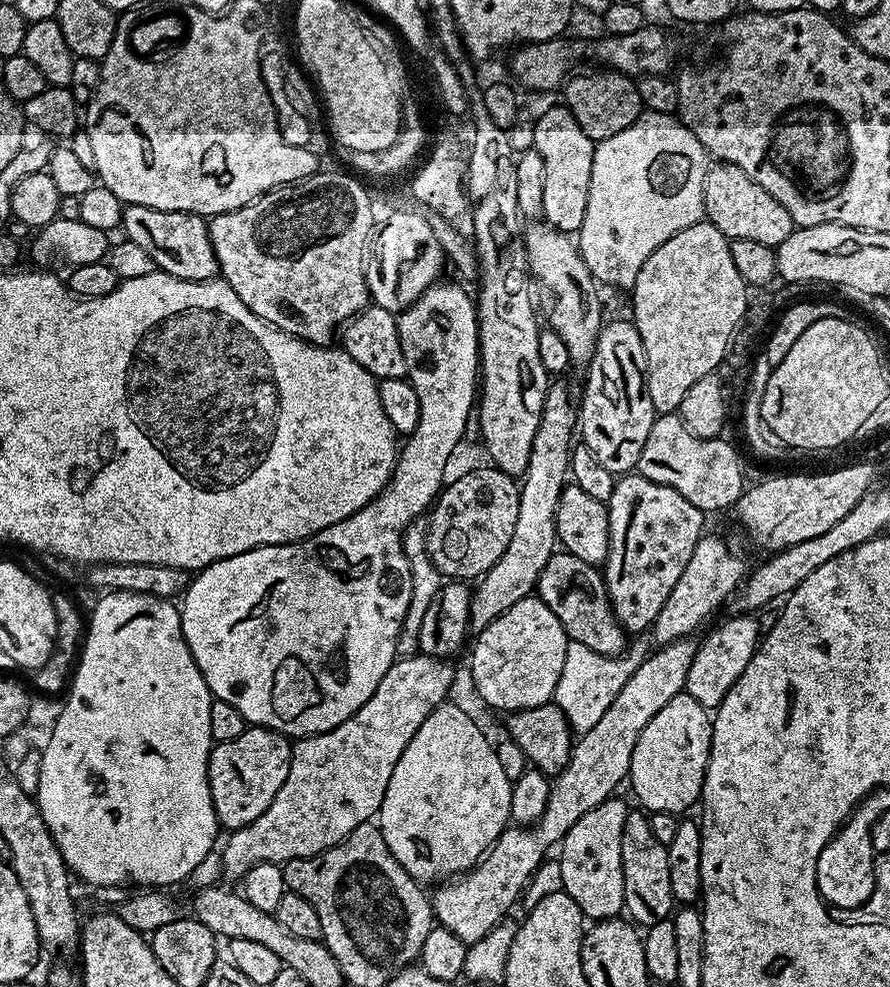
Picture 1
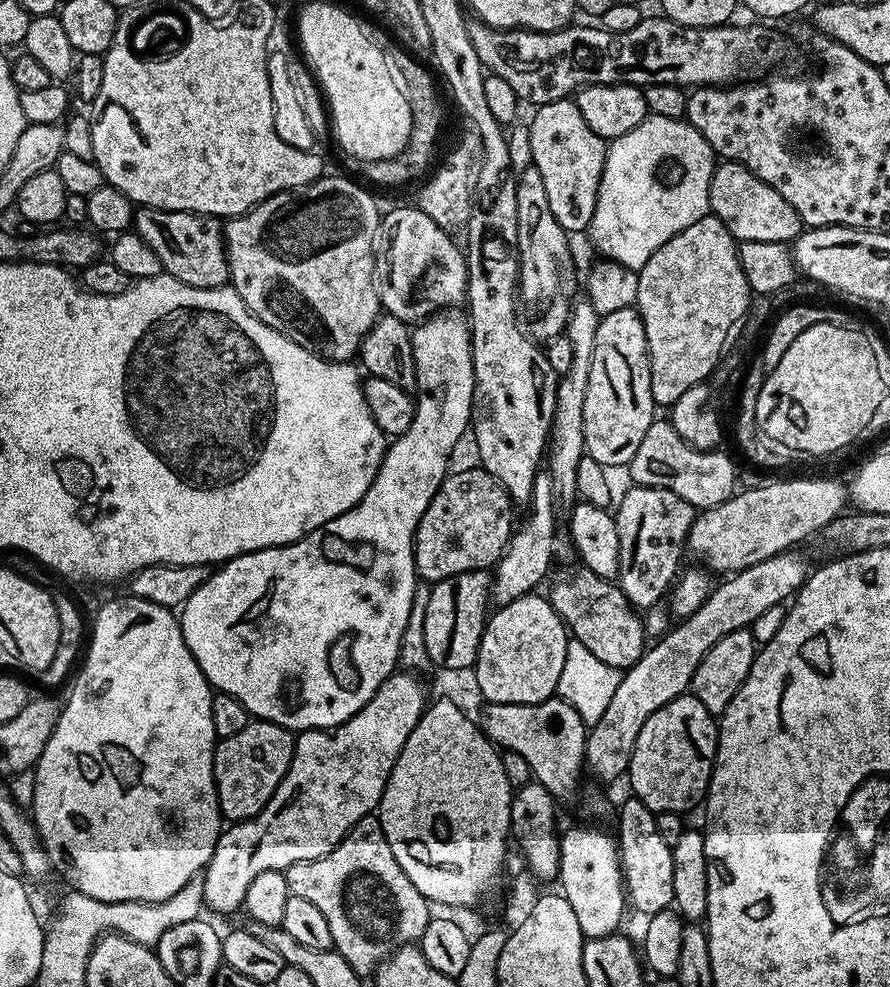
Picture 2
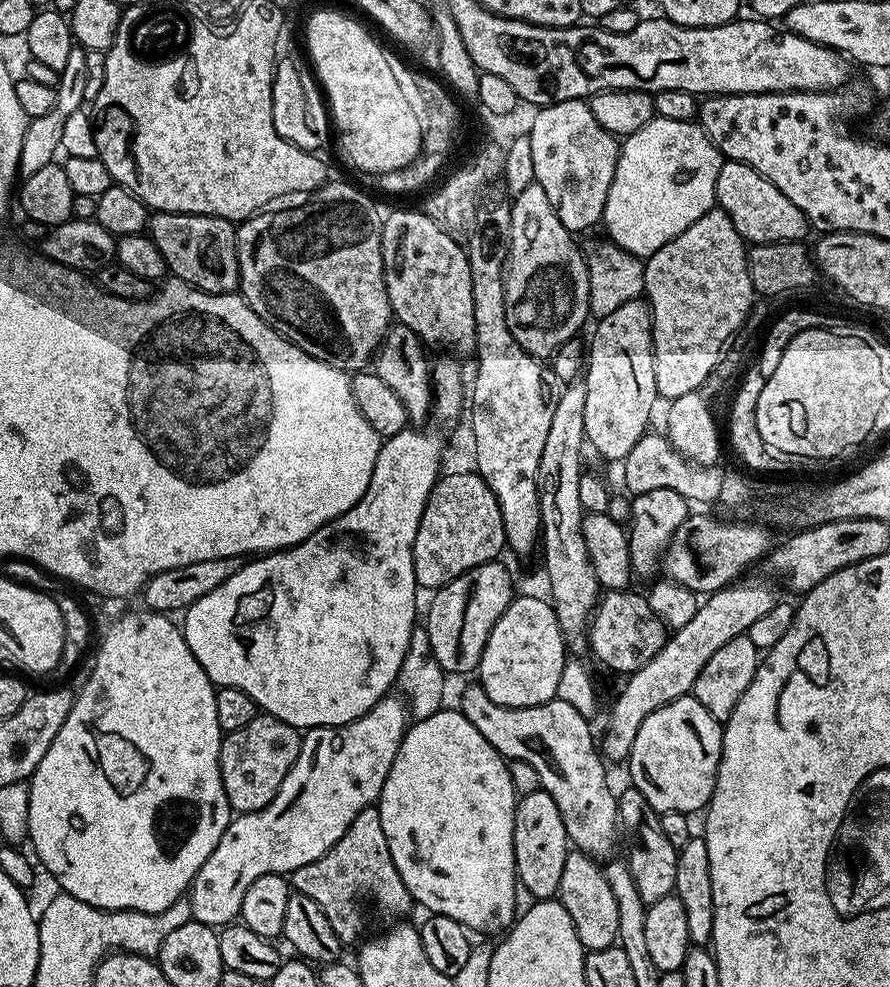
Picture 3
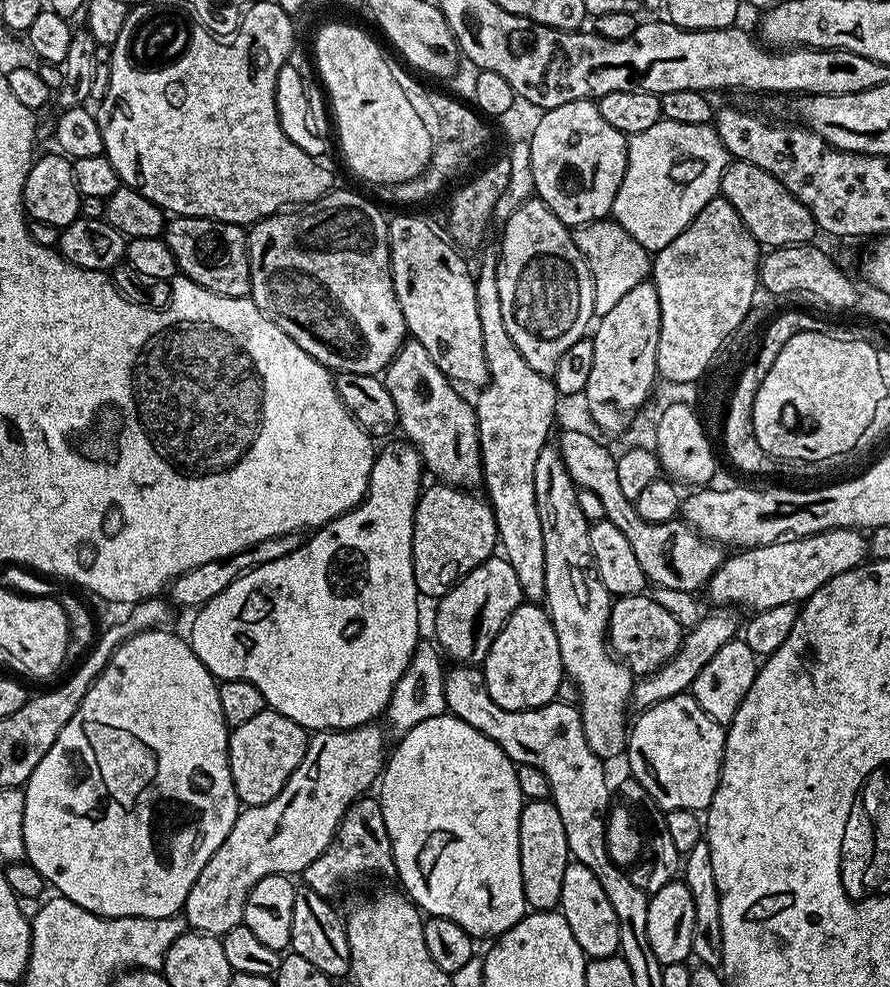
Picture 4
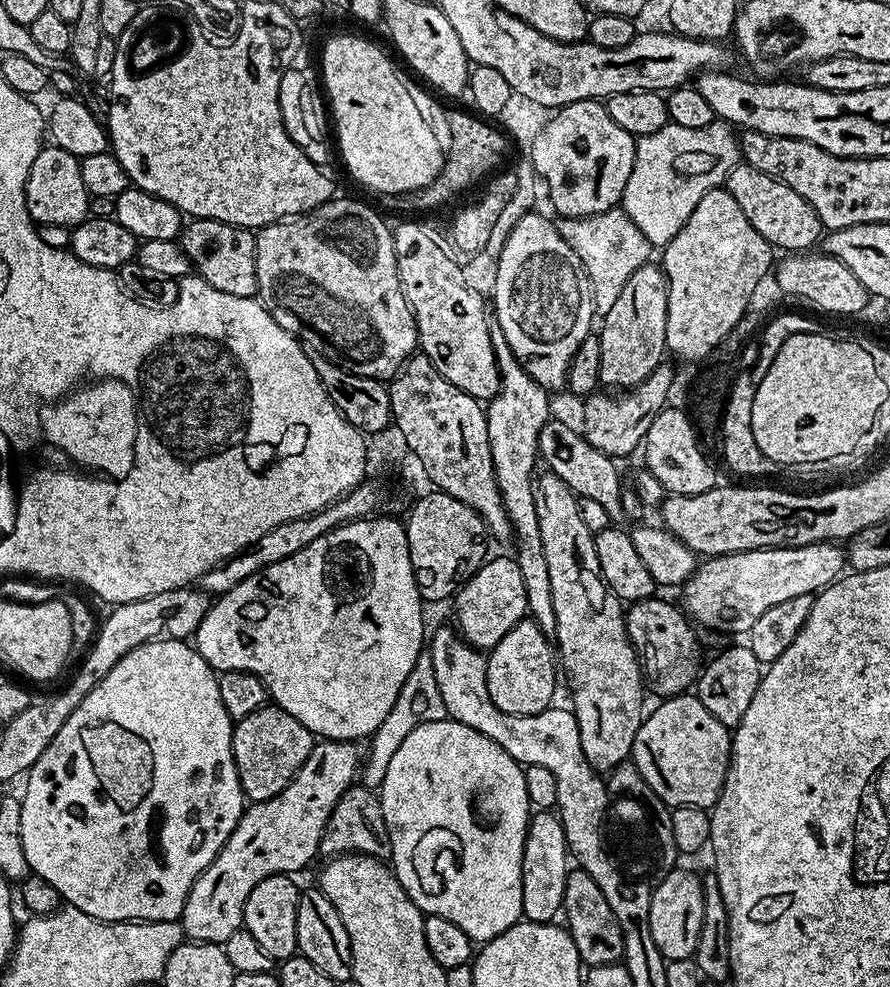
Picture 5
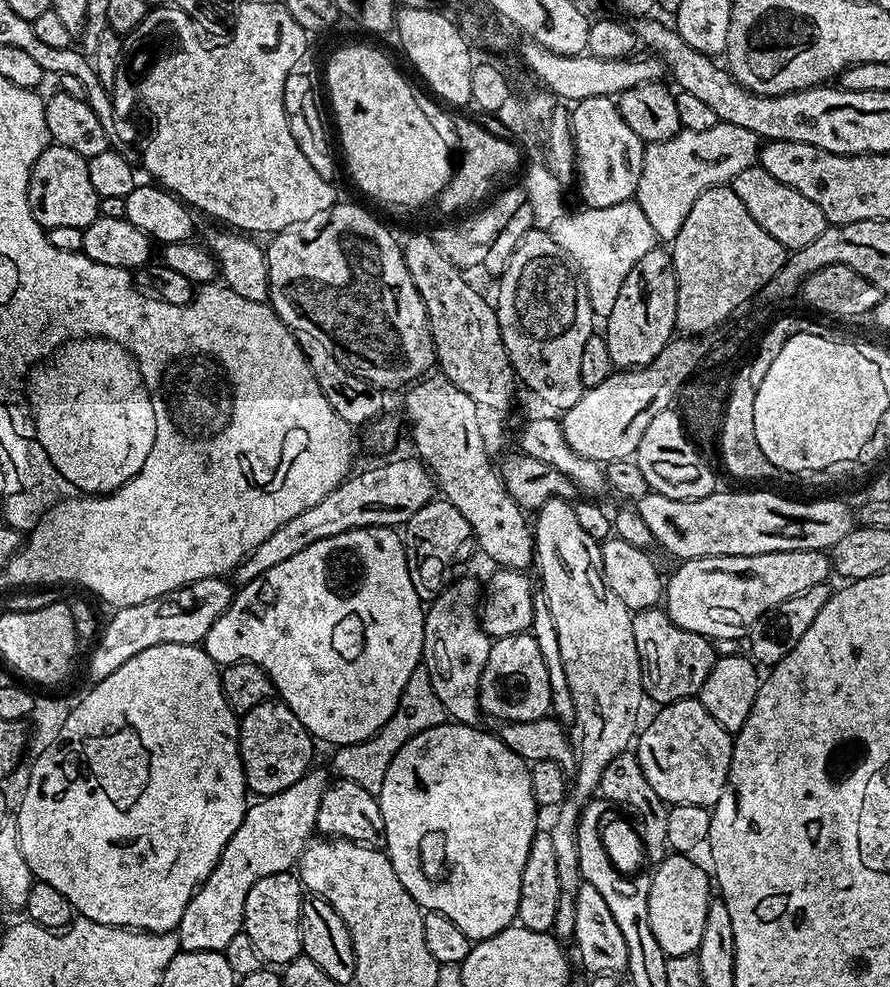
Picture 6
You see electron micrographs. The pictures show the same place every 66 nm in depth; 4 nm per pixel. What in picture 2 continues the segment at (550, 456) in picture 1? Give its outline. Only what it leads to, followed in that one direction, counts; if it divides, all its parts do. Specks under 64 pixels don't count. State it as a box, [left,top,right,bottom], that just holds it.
[490,471,558,605]

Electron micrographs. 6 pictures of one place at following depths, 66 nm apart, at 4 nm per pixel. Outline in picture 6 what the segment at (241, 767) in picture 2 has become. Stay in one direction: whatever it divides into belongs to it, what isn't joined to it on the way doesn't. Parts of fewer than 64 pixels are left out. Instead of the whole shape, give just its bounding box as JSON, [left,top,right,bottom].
[238,698,314,798]

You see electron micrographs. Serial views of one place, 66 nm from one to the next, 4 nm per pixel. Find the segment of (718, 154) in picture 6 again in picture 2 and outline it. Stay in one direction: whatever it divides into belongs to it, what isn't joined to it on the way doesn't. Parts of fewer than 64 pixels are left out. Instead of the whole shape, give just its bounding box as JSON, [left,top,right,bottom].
[590,114,717,270]

